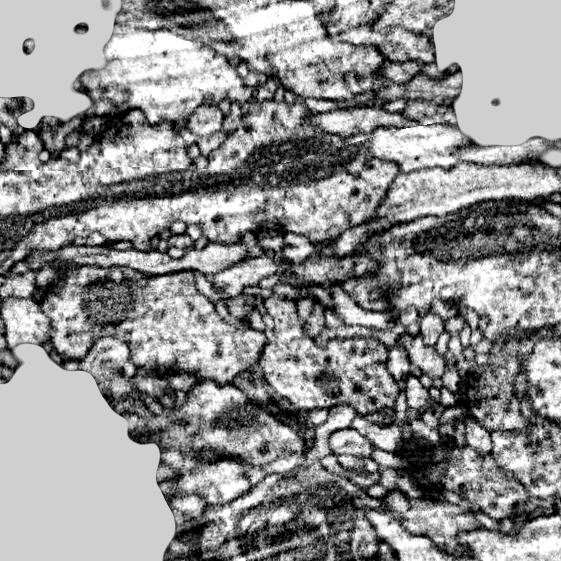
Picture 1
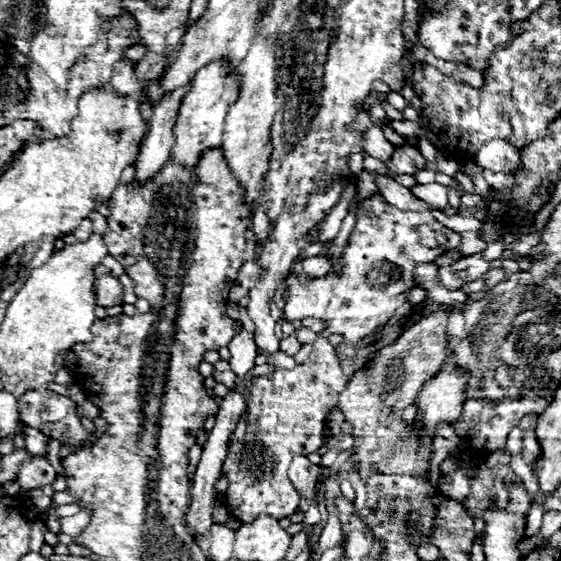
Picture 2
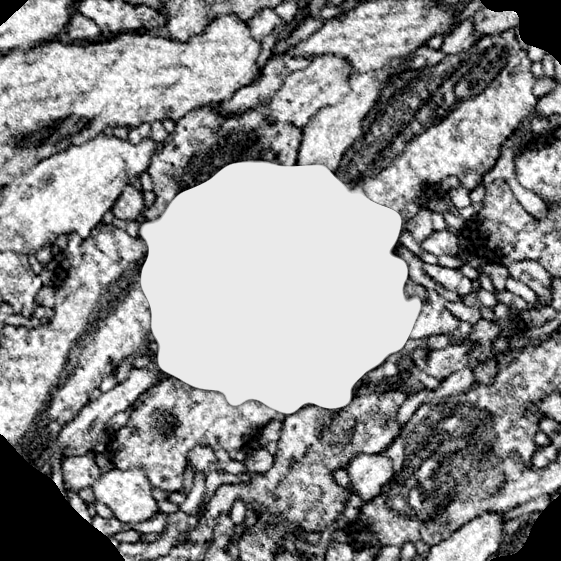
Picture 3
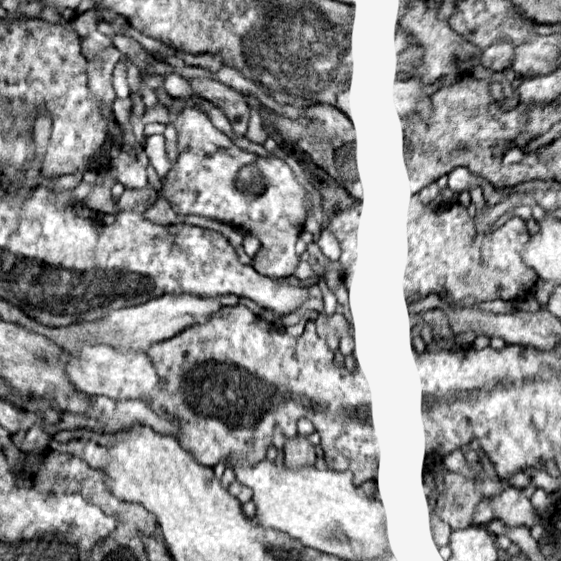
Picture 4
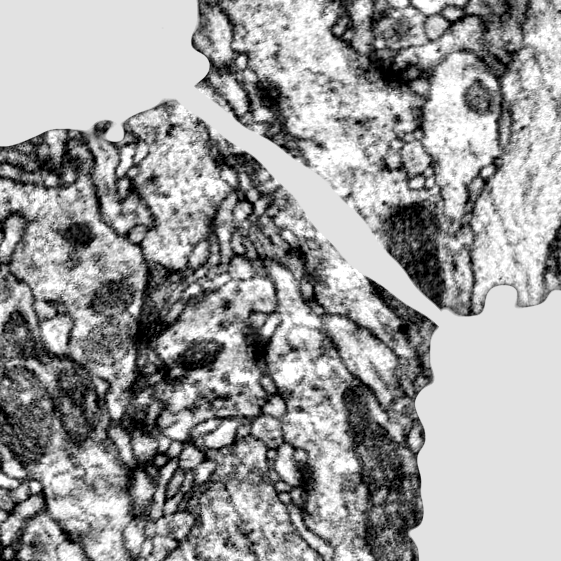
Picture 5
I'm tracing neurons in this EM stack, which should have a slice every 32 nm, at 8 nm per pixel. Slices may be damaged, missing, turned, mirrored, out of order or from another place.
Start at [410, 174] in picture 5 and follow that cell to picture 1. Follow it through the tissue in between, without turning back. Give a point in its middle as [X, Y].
[209, 120]

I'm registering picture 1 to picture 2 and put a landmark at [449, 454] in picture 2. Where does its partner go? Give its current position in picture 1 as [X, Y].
[185, 514]

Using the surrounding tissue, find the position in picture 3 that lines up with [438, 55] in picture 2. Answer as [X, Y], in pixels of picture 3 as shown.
[520, 182]

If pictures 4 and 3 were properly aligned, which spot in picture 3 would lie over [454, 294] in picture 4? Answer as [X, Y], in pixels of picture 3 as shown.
[166, 391]

